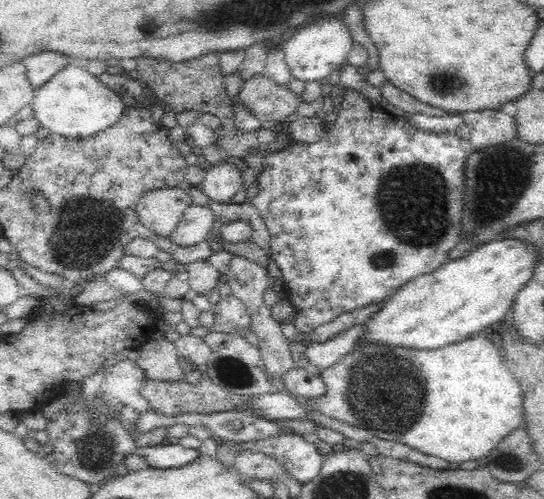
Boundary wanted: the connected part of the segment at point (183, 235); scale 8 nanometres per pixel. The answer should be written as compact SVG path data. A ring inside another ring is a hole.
M193 204L183 212L179 224L169 234L169 240L184 247L210 239L215 219L216 216L211 209Z

